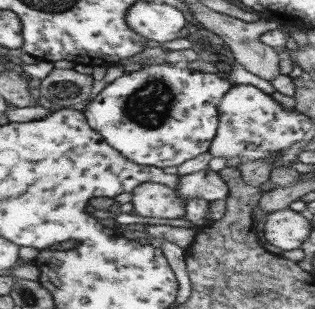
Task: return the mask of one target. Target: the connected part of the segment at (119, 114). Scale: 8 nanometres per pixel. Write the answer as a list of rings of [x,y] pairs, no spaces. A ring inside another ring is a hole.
[[[153,65],[141,71],[127,71],[111,83],[88,103],[84,111],[90,126],[98,131],[127,159],[138,164],[155,167],[177,167],[197,155],[209,151],[214,139],[218,137],[220,115],[219,105],[226,97],[233,83],[219,77],[216,73],[197,71],[185,65]]]

